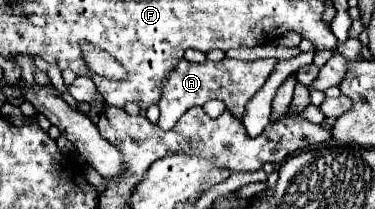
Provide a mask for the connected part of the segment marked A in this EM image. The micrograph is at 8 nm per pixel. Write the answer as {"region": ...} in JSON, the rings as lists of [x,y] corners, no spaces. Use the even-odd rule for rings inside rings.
{"region":[[[182,59],[176,69],[170,73],[168,81],[164,83],[162,97],[158,101],[160,107],[160,121],[158,125],[168,131],[176,125],[176,121],[196,105],[204,105],[210,99],[220,99],[226,103],[228,111],[242,119],[246,103],[260,91],[260,87],[268,81],[270,73],[276,67],[276,59],[256,59],[256,61],[232,61],[232,59],[222,59],[218,63],[214,61],[204,61],[204,63],[190,63]]]}

